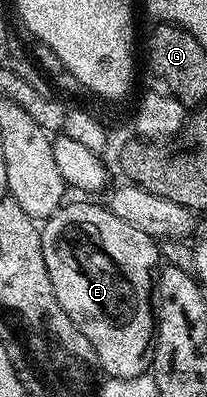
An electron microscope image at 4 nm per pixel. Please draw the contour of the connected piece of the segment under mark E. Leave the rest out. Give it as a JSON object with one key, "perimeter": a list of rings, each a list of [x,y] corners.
{"perimeter":[[[75,201],[72,205],[64,203],[60,205],[55,214],[42,222],[39,238],[45,255],[45,271],[49,271],[49,283],[53,283],[53,295],[57,299],[57,303],[61,303],[61,311],[65,311],[65,315],[69,315],[69,319],[73,319],[73,323],[81,331],[81,335],[85,335],[85,339],[89,339],[89,343],[93,343],[97,365],[107,372],[108,378],[133,379],[144,376],[151,363],[152,354],[149,350],[152,348],[153,338],[157,332],[157,317],[153,312],[153,274],[160,264],[161,254],[156,238],[145,235],[145,231],[137,231],[137,227],[125,223],[125,219],[117,219],[117,215],[113,215],[110,209],[102,204],[99,205],[90,205],[87,201]]]}

